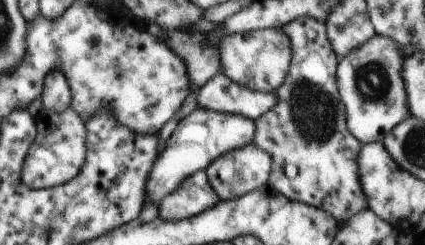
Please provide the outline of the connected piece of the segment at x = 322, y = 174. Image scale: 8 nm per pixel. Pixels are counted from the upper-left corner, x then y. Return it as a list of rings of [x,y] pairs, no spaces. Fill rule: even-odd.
[[[299,17],[279,27],[290,40],[291,61],[287,75],[275,93],[275,105],[254,120],[254,144],[263,147],[271,156],[271,173],[266,186],[288,200],[323,208],[343,224],[353,216],[368,209],[368,199],[360,183],[360,167],[357,166],[362,144],[351,134],[346,121],[346,111],[340,99],[336,83],[338,57],[328,40],[324,22],[311,17]]]

